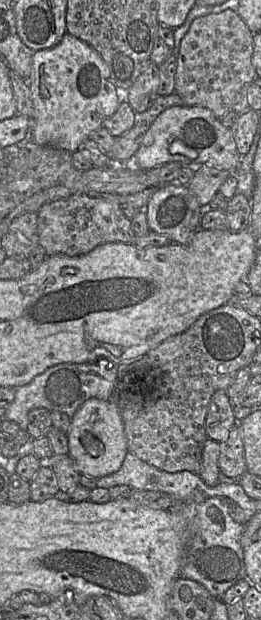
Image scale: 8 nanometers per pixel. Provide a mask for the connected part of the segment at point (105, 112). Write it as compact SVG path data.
M65 33L53 47L35 51L27 80L34 108L30 139L70 153L79 150L92 132L118 109L117 87L100 54L83 40Z

